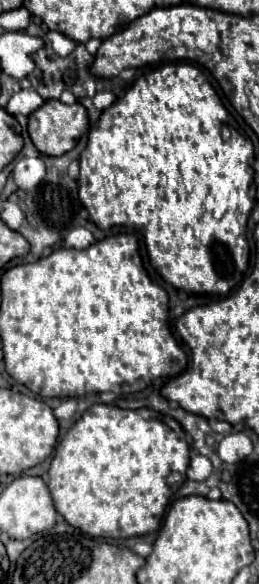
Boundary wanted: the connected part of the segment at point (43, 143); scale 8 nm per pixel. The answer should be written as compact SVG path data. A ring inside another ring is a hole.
M58 99L44 101L44 105L36 109L28 121L30 139L44 155L68 153L86 129L88 113L84 105L66 105Z

